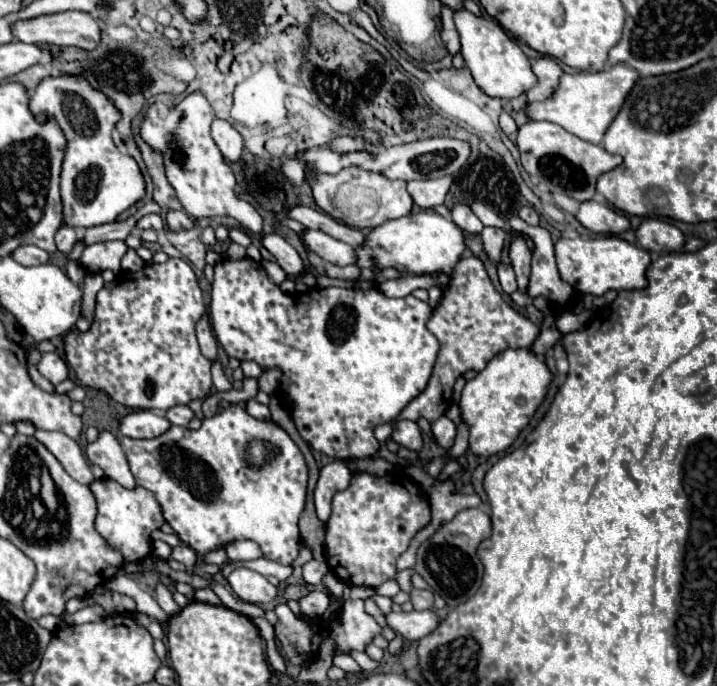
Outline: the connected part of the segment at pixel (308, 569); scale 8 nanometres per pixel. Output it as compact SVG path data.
M310 559L308 563L302 565L302 577L306 583L310 585L318 585L322 583L322 577L324 573L328 571L328 565L324 561L316 561L316 559Z

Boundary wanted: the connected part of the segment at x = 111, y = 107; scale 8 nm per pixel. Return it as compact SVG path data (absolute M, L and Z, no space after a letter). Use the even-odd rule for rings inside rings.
M82 75L46 77L36 87L30 99L30 107L36 115L54 115L68 139L60 177L66 225L88 229L94 225L112 223L122 211L146 195L142 169L130 155L120 153L112 139L112 131L122 119L122 113L116 109L114 101L108 95L96 91L88 79ZM72 115L76 115L78 121L74 121Z

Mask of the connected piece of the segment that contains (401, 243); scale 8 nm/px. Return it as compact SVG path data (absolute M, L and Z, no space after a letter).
M418 211L398 219L390 219L364 235L364 243L354 247L358 267L366 269L384 269L394 267L402 273L448 273L458 263L464 251L464 237L456 223L444 219L432 211Z

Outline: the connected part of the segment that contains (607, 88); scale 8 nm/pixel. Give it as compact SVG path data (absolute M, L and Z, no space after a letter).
M614 65L596 73L576 73L576 75L564 73L560 77L558 89L546 101L528 103L524 111L530 119L544 119L544 121L558 123L568 133L588 143L600 145L606 127L616 117L616 111L620 111L620 103L624 103L636 79L638 79L638 73L632 71L632 67L628 65Z

